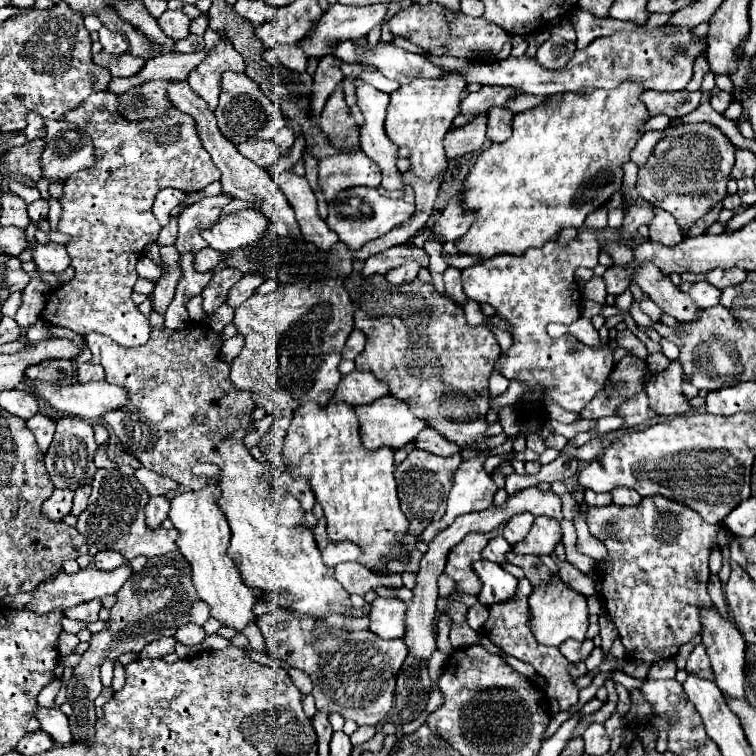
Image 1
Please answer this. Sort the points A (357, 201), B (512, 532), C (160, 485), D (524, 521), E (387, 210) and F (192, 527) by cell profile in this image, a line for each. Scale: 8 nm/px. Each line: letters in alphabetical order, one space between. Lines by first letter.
A E
B D
C
F

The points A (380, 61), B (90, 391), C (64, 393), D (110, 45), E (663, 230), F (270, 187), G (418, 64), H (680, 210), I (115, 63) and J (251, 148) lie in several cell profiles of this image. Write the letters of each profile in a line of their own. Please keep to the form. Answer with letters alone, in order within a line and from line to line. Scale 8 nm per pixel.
A G
B C
D
E
F
H
I
J

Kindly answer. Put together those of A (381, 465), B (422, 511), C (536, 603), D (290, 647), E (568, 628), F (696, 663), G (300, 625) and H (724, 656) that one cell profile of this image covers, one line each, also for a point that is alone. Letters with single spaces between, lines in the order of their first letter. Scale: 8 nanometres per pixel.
A
B
C E
D G
F
H

